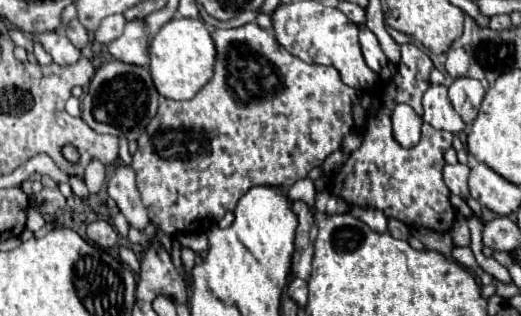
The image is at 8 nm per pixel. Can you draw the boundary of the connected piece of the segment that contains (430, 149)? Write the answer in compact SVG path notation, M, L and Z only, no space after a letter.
M412 43L402 45L402 59L398 63L398 73L386 83L384 89L370 89L372 107L368 109L368 127L364 133L364 143L350 153L348 161L336 173L330 191L332 195L344 199L350 207L360 209L380 209L386 217L394 217L410 227L420 225L432 231L446 233L454 223L454 209L450 205L450 191L444 185L444 151L452 147L454 135L448 131L436 131L432 125L422 123L422 139L418 145L406 149L392 135L392 111L398 103L406 103L416 113L422 115L422 95L430 85L430 57Z

